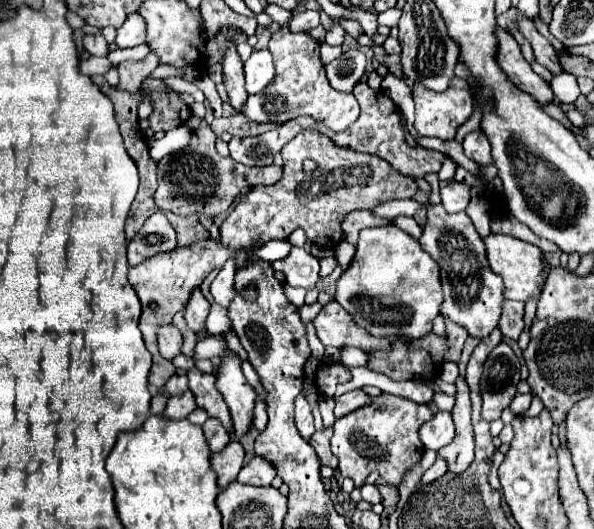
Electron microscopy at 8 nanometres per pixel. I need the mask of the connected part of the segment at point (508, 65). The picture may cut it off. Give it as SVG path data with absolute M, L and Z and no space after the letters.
M497 27L495 37L497 37L497 57L495 59L497 59L497 65L503 67L503 73L507 75L507 79L515 83L521 91L533 95L539 103L553 101L551 87L537 73L533 73L531 65L523 59L517 41L501 27Z

